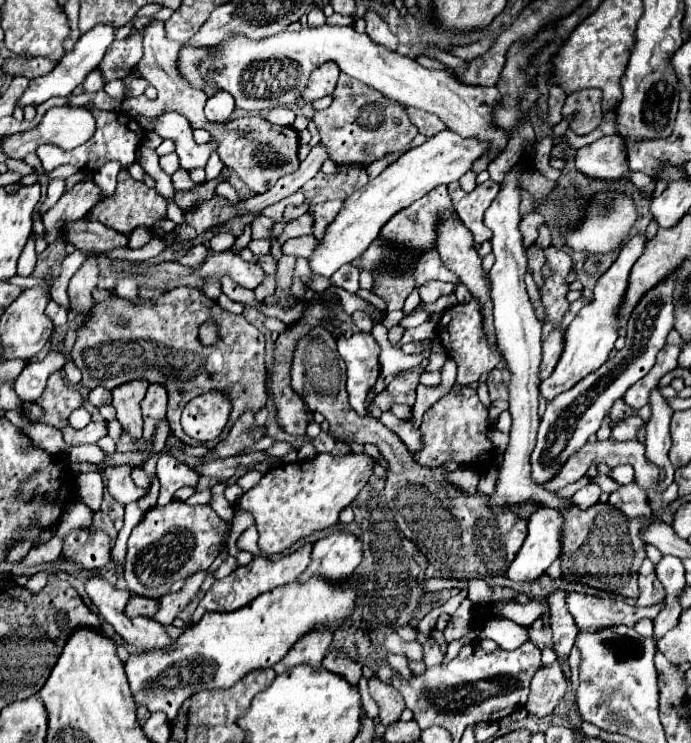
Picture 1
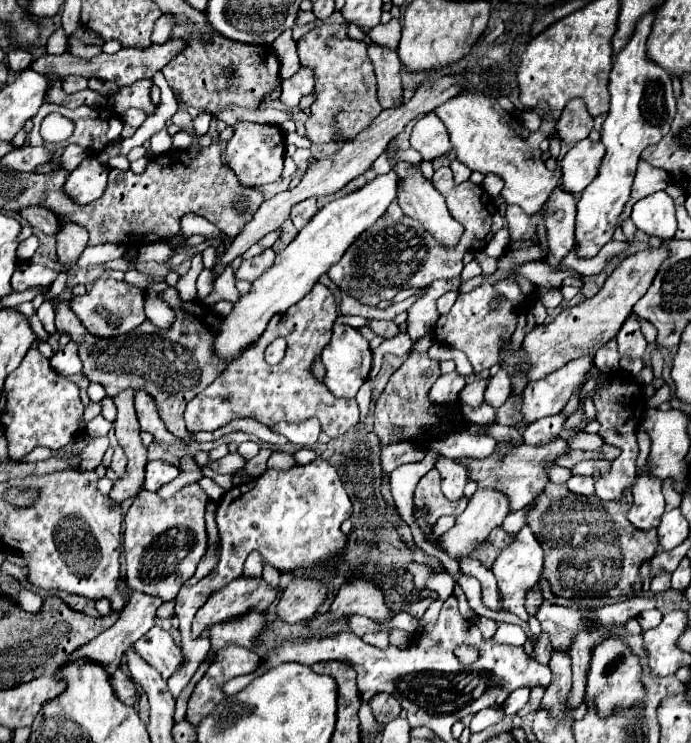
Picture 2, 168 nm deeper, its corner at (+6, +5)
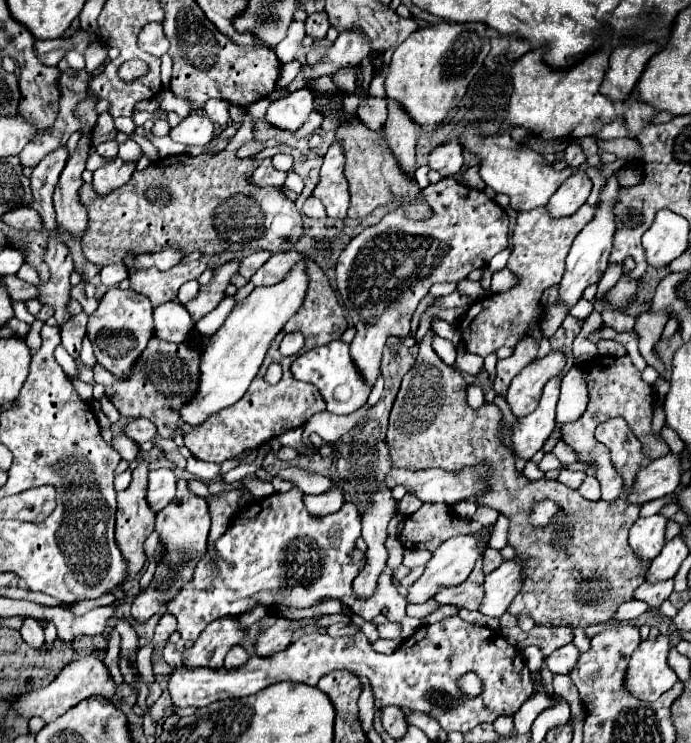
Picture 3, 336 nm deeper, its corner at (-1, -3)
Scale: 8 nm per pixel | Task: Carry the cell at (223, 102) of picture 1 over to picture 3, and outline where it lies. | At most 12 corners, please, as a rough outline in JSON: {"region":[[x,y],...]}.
{"region":[[199,111],[171,127],[175,143],[205,145],[213,123]]}

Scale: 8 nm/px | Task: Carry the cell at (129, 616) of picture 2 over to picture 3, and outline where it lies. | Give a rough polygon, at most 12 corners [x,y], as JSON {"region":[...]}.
{"region":[[83,657],[23,695],[21,717],[55,721],[89,697],[113,697],[103,661]]}

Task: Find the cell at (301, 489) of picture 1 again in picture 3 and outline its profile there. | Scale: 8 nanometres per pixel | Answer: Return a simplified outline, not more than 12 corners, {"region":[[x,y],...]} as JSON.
{"region":[[293,487],[253,501],[167,603],[181,639],[257,603],[339,599],[401,639],[421,625],[383,569],[351,583],[355,505],[313,519]]}

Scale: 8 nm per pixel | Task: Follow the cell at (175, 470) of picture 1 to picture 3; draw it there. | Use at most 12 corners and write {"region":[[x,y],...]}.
{"region":[[171,469],[149,471],[147,503],[159,513],[175,495]]}

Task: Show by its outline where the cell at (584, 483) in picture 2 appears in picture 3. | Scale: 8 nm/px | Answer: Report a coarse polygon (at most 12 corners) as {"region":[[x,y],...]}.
{"region":[[591,475],[585,477],[577,491],[585,499],[599,499],[599,483]]}

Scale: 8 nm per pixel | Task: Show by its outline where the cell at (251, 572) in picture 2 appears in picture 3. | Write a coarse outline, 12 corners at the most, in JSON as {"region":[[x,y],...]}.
{"region":[[257,604],[239,617],[241,627],[247,628],[267,614],[268,607]]}

